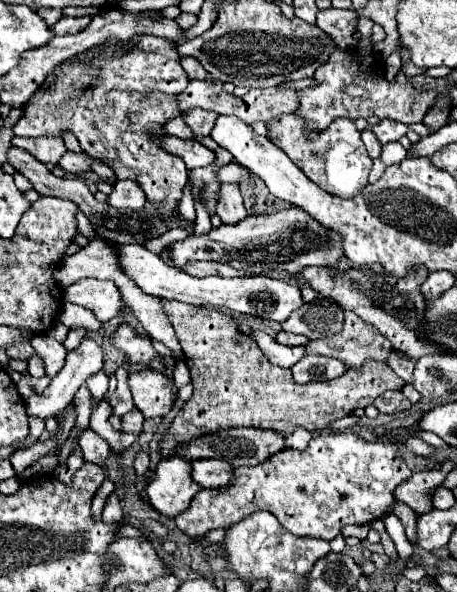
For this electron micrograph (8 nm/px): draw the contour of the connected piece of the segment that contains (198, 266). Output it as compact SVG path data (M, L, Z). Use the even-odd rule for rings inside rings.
M196 261L196 263L186 263L178 267L190 275L196 277L208 277L208 275L220 275L220 277L236 277L236 275L248 275L246 271L236 271L226 263L212 263L212 261Z

